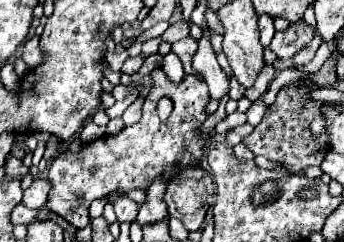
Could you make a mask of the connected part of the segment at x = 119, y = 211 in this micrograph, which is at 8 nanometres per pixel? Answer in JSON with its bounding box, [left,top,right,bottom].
[114,197,140,223]

